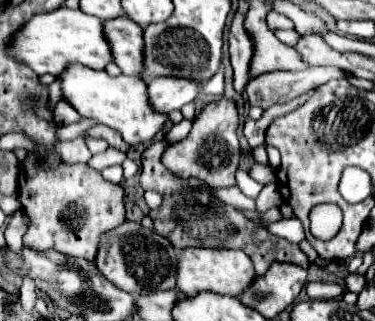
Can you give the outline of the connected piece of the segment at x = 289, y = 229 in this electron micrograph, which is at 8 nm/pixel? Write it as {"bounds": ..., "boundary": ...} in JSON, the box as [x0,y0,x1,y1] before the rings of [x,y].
{"bounds":[266,218,304,244],"boundary":[[[290,218],[290,220],[280,220],[274,222],[270,226],[266,226],[270,232],[274,232],[276,236],[282,236],[286,240],[290,240],[292,244],[300,244],[304,240],[304,228],[302,222],[298,218]]]}

